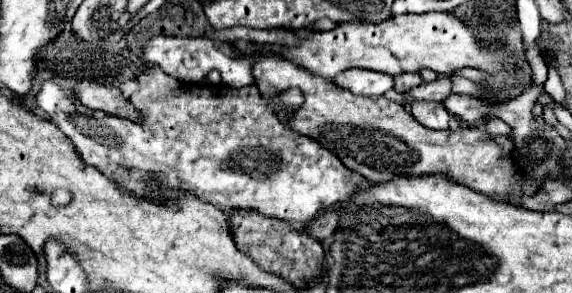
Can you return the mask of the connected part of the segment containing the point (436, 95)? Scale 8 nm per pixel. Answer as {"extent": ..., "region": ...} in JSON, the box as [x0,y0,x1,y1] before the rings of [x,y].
{"extent":[404,77,450,103],"region":[[[438,77],[432,83],[420,83],[420,87],[414,87],[412,91],[404,93],[404,103],[414,103],[414,101],[442,101],[450,95],[450,79],[448,77]]]}

